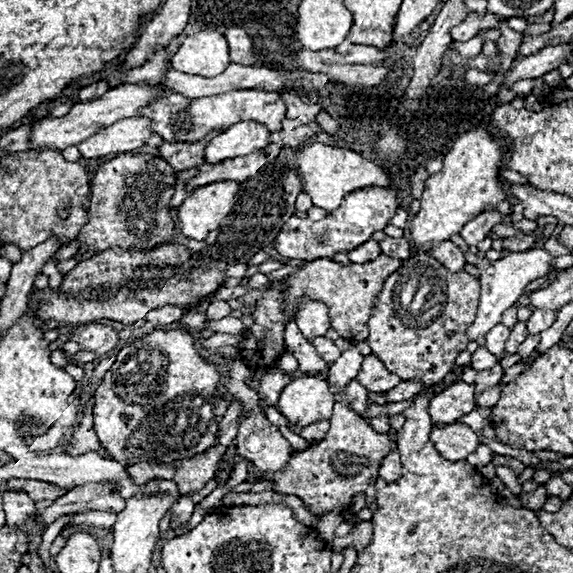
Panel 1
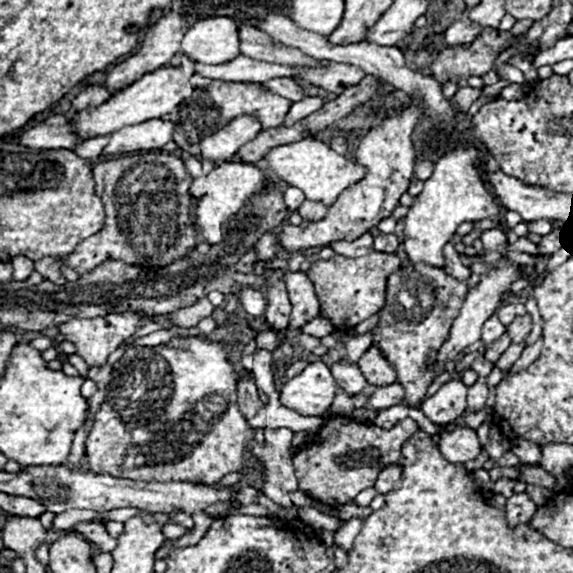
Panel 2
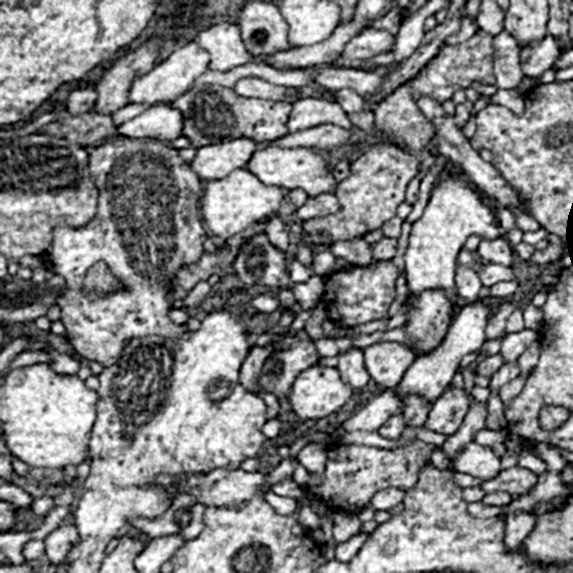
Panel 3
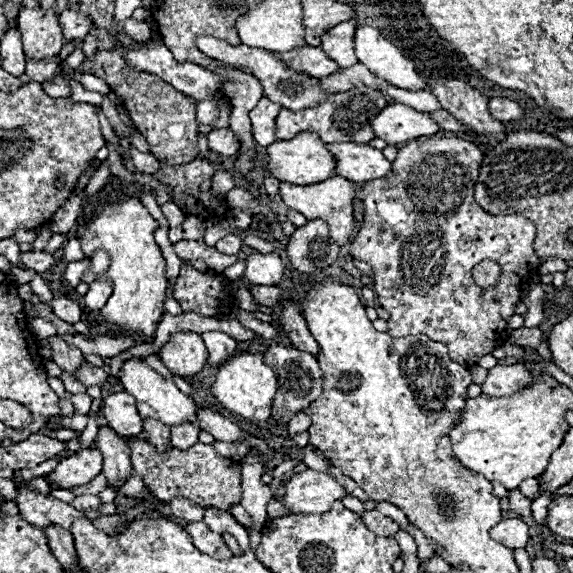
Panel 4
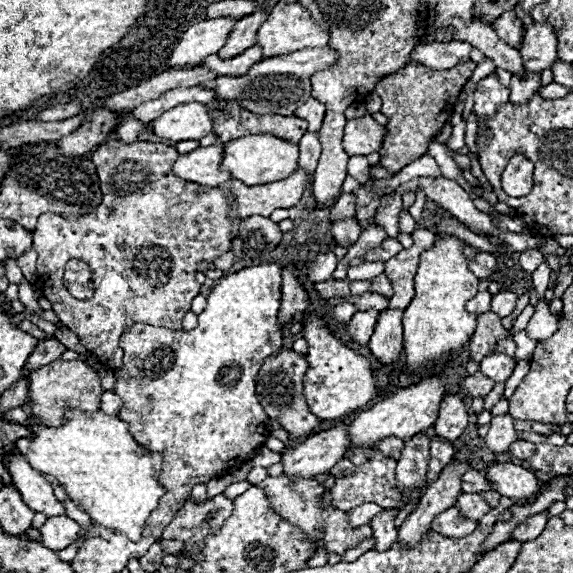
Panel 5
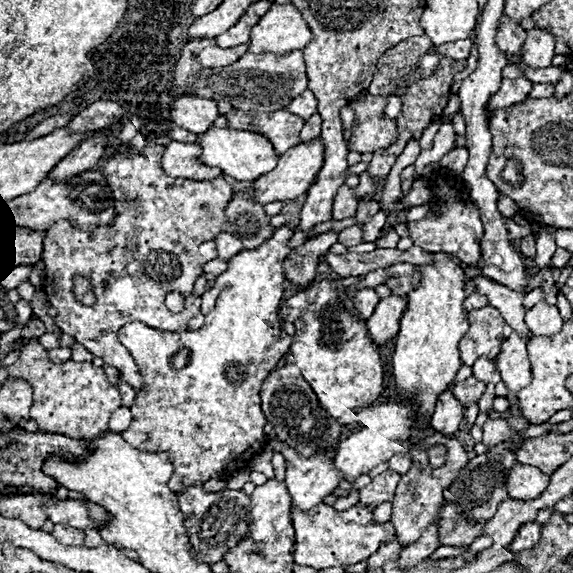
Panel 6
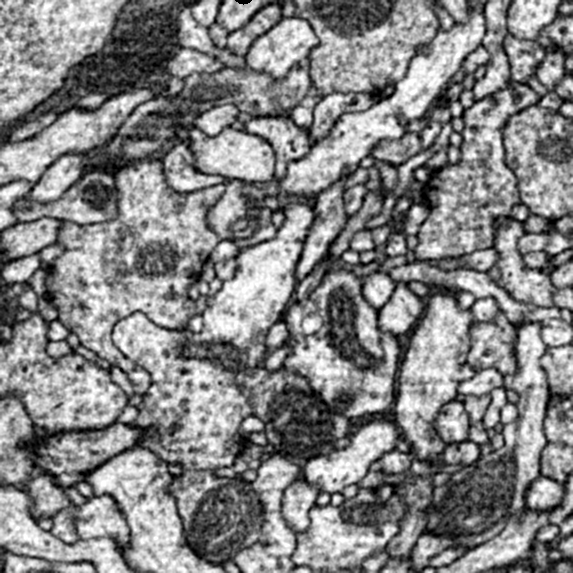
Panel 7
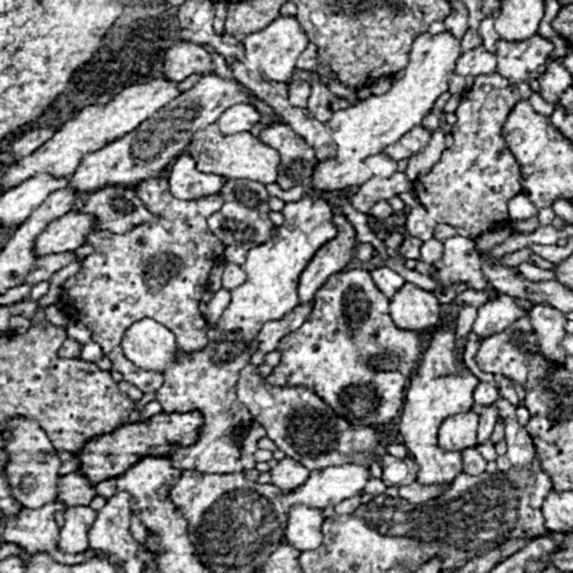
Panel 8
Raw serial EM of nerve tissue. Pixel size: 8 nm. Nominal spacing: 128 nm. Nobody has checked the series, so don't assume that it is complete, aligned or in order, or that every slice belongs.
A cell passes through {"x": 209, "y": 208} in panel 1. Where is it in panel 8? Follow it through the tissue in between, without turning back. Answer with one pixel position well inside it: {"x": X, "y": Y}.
{"x": 350, "y": 137}

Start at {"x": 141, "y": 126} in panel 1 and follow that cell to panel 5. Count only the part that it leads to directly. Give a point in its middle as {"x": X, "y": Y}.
{"x": 191, "y": 122}

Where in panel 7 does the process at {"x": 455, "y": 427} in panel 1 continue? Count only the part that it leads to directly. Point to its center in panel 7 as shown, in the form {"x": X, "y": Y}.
{"x": 545, "y": 494}

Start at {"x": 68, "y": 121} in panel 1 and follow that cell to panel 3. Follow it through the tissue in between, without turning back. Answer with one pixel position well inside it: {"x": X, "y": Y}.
{"x": 164, "y": 84}

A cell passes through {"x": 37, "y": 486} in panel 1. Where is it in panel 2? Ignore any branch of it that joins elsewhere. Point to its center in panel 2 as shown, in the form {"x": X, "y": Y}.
{"x": 23, "y": 507}

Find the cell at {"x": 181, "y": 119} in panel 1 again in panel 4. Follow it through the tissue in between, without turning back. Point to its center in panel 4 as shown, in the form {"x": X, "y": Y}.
{"x": 346, "y": 117}

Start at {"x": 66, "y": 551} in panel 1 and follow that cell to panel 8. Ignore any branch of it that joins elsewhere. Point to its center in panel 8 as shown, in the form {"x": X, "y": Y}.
{"x": 73, "y": 537}

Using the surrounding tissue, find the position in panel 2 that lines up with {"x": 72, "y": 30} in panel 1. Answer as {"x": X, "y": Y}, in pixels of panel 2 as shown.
{"x": 78, "y": 32}

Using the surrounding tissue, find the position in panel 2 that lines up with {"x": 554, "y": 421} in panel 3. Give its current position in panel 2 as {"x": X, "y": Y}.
{"x": 552, "y": 413}

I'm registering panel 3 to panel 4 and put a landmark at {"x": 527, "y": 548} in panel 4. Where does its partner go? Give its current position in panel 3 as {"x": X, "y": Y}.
{"x": 45, "y": 548}

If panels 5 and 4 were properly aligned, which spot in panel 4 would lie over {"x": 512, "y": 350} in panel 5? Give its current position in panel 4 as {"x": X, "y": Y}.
{"x": 60, "y": 350}

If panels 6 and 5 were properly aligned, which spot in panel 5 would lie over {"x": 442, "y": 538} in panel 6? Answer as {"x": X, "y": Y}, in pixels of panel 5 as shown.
{"x": 437, "y": 532}

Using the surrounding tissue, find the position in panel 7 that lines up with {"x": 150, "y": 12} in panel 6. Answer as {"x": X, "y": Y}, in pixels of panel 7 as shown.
{"x": 155, "y": 18}

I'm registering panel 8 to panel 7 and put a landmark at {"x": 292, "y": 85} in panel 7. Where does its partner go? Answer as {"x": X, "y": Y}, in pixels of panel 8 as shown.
{"x": 285, "y": 80}

